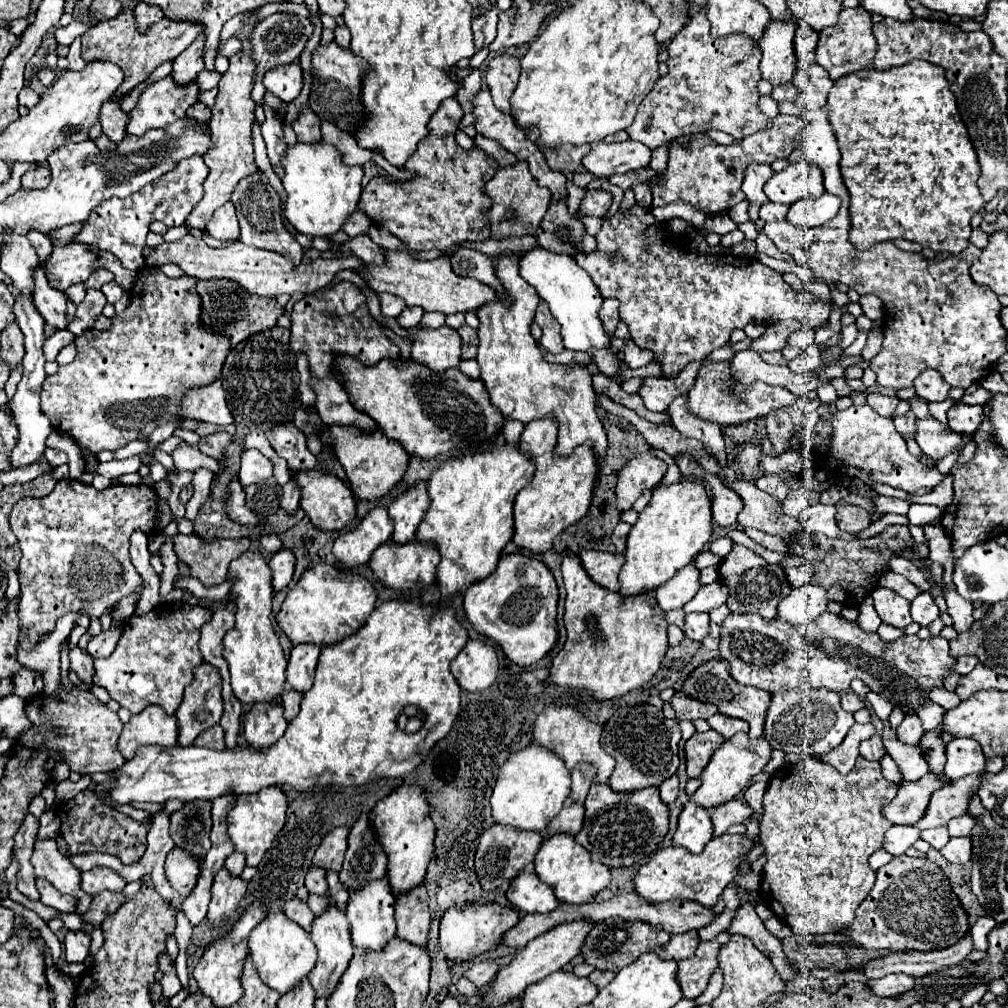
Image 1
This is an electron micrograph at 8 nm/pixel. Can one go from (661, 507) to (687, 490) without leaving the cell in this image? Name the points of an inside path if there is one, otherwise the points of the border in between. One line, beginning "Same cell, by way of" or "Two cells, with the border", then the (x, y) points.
Same cell, by way of (676, 505)

